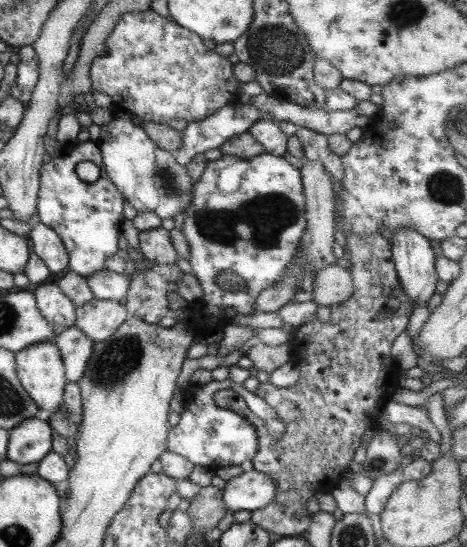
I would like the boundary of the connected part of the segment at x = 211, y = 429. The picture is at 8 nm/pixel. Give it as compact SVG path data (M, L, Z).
M229 378L223 381L211 380L206 385L187 389L186 404L179 414L179 421L173 427L169 427L167 433L167 451L179 454L187 461L191 461L194 465L201 465L201 467L211 467L212 464L217 468L227 467L227 465L247 466L257 452L257 433L253 425L245 418L213 402L211 397L219 389L231 389L241 396L249 411L261 421L265 421L265 427L273 438L280 438L283 435L283 422L275 416L275 412L269 406L265 405L265 401L259 398L258 394L245 390L242 384L235 384Z

